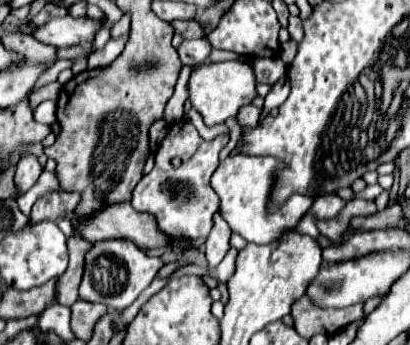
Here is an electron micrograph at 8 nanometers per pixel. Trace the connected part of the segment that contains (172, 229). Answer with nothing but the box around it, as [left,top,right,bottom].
[130,120,228,238]

